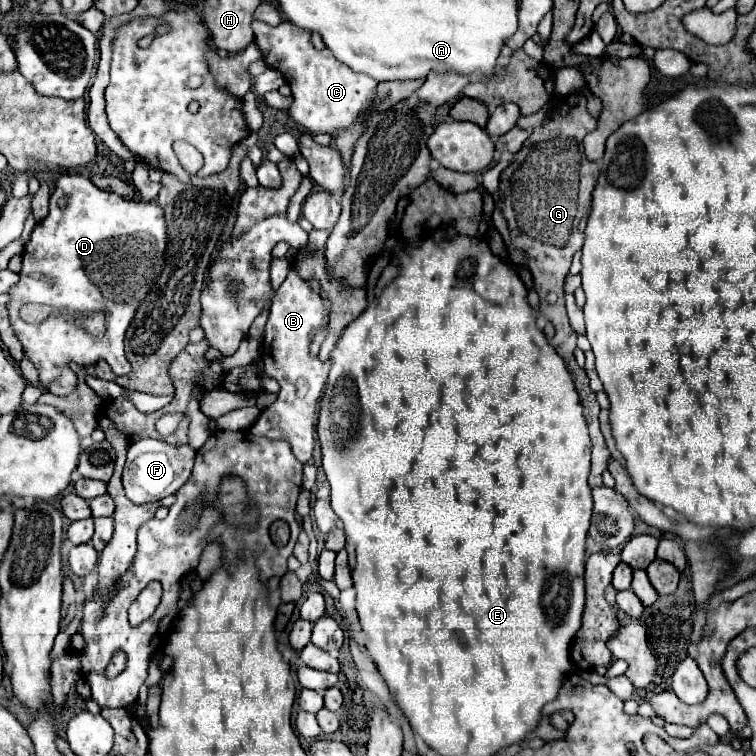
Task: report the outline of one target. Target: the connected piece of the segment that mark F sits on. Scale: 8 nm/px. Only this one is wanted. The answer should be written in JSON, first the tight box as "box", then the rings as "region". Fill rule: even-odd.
{"box":[123,438,195,504],"region":[[[143,438],[133,442],[129,446],[123,470],[123,486],[127,498],[135,504],[147,504],[175,494],[191,476],[193,460],[195,460],[195,450],[191,446],[177,448],[163,440],[153,440],[153,438]]]}

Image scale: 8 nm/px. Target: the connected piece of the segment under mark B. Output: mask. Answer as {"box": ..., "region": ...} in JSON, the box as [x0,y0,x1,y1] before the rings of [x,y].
{"box":[249,268,331,462],"region":[[[291,268],[285,282],[273,296],[271,314],[265,326],[261,342],[261,358],[265,364],[265,374],[281,384],[277,400],[261,412],[257,422],[249,428],[253,436],[265,436],[271,440],[285,440],[291,444],[293,454],[299,462],[307,462],[313,452],[313,440],[317,430],[317,404],[323,394],[327,374],[331,370],[331,360],[321,362],[319,356],[311,356],[309,344],[311,334],[323,326],[327,310],[323,300],[309,288],[309,284],[299,278]]]}

